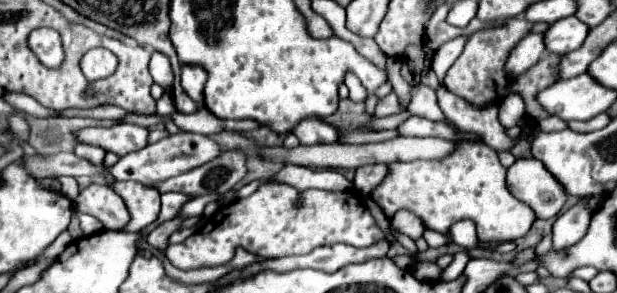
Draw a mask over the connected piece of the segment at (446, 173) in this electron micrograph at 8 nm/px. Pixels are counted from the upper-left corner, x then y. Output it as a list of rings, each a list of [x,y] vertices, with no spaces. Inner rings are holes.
[[[458,142],[458,152],[446,160],[416,160],[416,162],[394,162],[388,166],[390,174],[386,180],[372,192],[372,200],[384,210],[388,218],[394,216],[400,208],[406,208],[414,212],[418,218],[422,218],[424,226],[442,234],[448,234],[448,228],[462,220],[470,218],[476,224],[478,240],[480,242],[508,242],[522,238],[532,222],[536,220],[532,208],[528,204],[522,204],[518,198],[514,198],[506,186],[506,168],[500,164],[496,150],[488,148],[484,142]]]

